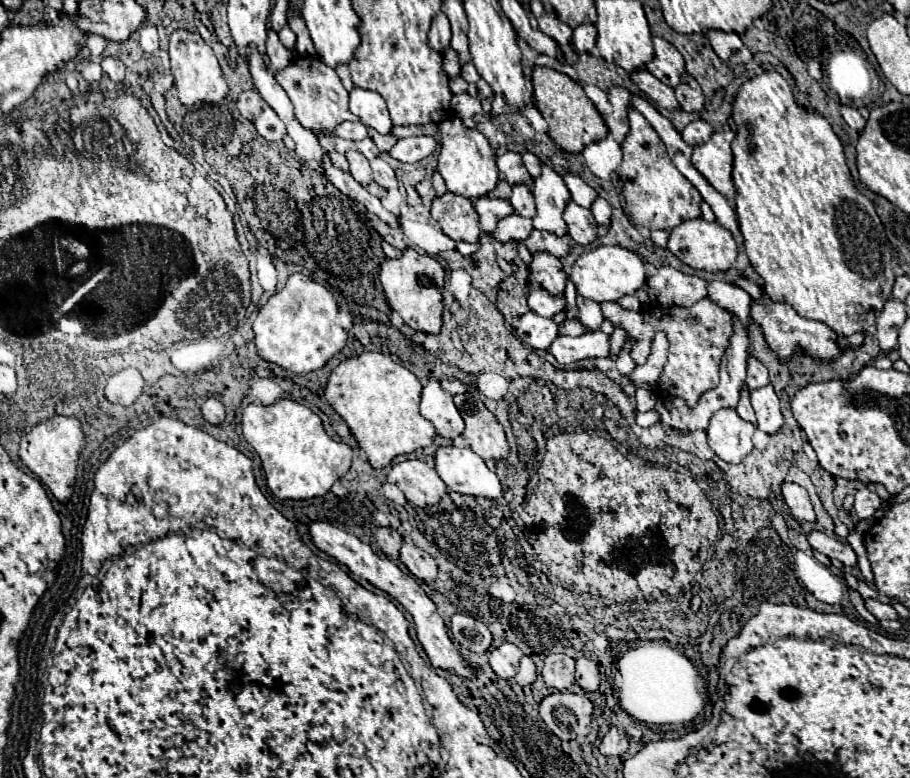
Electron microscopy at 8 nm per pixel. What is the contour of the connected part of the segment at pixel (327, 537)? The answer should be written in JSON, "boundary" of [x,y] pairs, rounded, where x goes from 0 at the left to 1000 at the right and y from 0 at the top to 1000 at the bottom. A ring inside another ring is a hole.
{"boundary":[[[346,668],[346,671],[340,671],[337,674],[337,681],[340,681],[340,689],[342,689],[342,697],[353,707],[357,710],[359,715],[368,717],[373,725],[381,728],[390,740],[395,740],[397,746],[403,746],[405,751],[410,751],[412,756],[425,761],[432,771],[436,771],[452,792],[454,792],[454,799],[456,799],[456,812],[458,812],[458,823],[460,828],[465,830],[467,841],[471,843],[474,853],[478,859],[485,859],[485,861],[491,861],[504,871],[511,871],[511,874],[522,874],[524,871],[524,856],[518,853],[513,846],[507,843],[507,838],[498,830],[496,820],[493,820],[493,812],[491,812],[491,805],[487,799],[487,794],[482,792],[478,776],[474,774],[474,769],[465,761],[465,756],[456,748],[456,743],[447,735],[443,738],[443,733],[432,722],[427,720],[425,715],[416,715],[410,710],[410,704],[401,697],[397,697],[395,692],[390,692],[388,686],[362,674],[362,671],[355,671],[355,668]]]}

